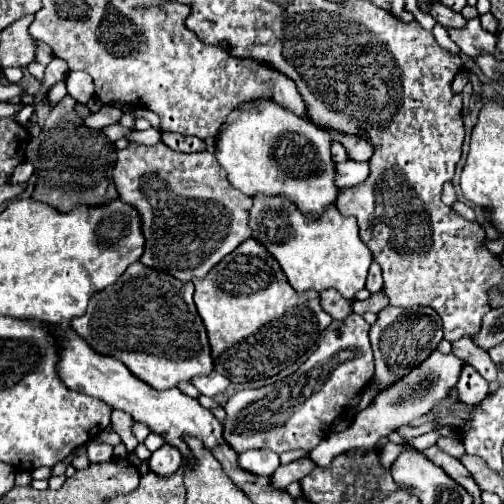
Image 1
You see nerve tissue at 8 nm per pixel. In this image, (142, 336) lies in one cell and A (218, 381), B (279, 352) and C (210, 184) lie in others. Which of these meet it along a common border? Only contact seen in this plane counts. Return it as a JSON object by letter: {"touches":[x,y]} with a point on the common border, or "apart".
{"A":{"touches":[201,375]},"B":{"touches":[203,325]},"C":{"touches":[165,272]}}

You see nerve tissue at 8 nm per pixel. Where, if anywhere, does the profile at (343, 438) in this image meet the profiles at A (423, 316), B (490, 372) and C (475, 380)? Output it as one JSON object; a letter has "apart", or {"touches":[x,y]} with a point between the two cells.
{"A":{"touches":[408,372]},"B":{"touches":[459,356]},"C":{"touches":[460,376]}}

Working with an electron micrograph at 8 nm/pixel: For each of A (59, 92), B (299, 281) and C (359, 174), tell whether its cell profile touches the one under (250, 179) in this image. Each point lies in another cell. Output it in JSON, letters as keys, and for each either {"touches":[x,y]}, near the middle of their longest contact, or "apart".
{"A":"apart","B":{"touches":[295,204]},"C":{"touches":[335,177]}}

